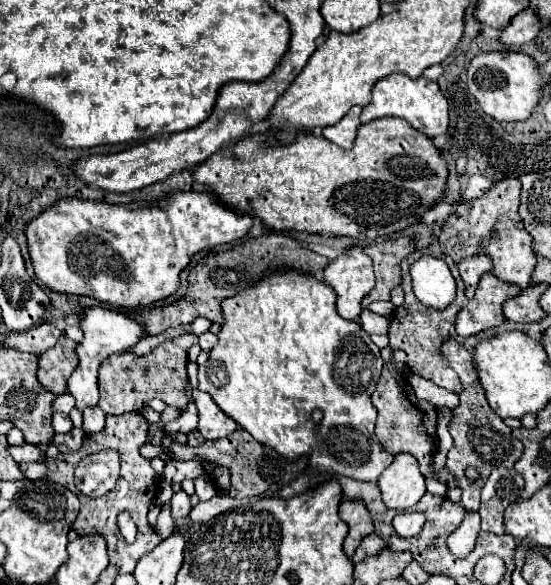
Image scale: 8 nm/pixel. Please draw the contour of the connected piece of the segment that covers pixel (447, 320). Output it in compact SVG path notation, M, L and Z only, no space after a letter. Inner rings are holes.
M413 252L411 256L407 256L407 258L401 262L401 268L403 268L405 302L403 302L403 306L395 308L395 312L393 312L391 318L389 318L389 320L391 320L391 326L389 326L389 332L387 332L387 336L389 336L389 346L391 346L393 350L405 350L405 354L407 354L407 366L411 368L411 372L415 372L415 374L419 374L419 376L423 376L423 378L435 382L437 386L441 386L441 388L445 388L445 390L449 390L449 392L459 394L459 392L463 390L463 388L461 388L461 382L459 382L457 374L451 370L447 358L443 356L441 344L443 344L443 340L449 338L449 334L451 334L451 330L453 330L453 324L455 324L455 318L457 318L457 312L459 312L459 310L463 308L463 304L467 302L467 298L465 298L465 294L463 294L463 288L465 288L465 286L463 286L463 280L461 280L459 272L457 272L455 262L451 262L449 258L445 258L445 260L447 260L447 266L449 266L449 270L451 270L451 274L455 276L455 282L457 282L457 298L455 298L455 302L453 302L447 310L433 310L433 308L423 306L423 304L415 298L415 294L413 294L413 284L411 284L411 280L409 280L409 266L411 266L415 260L419 260L423 254L425 254L425 252Z

